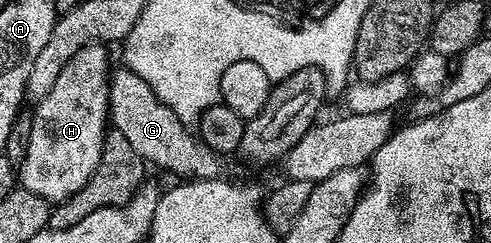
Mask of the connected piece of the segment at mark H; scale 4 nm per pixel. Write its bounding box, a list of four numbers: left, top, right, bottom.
[18,42,109,202]

